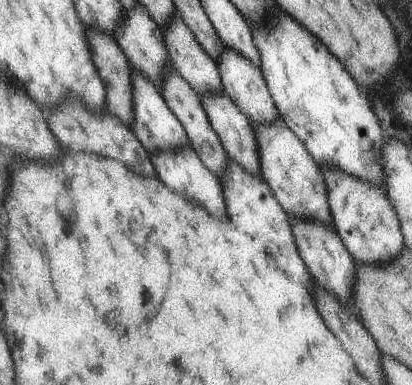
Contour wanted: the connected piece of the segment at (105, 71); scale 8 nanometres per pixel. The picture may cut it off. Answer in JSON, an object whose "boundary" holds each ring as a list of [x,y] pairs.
{"boundary":[[[85,30],[91,60],[105,87],[104,102],[107,110],[123,124],[130,124],[132,102],[130,66],[123,51],[107,31]]]}

